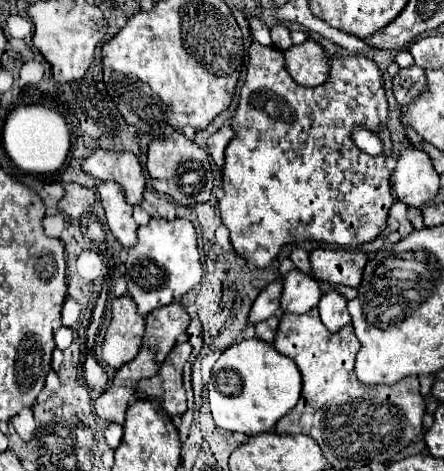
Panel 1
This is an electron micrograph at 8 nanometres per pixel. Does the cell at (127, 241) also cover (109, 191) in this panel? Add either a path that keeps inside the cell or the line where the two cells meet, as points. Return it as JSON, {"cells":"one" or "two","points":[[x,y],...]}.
{"cells":"one","points":[[119,233]]}

